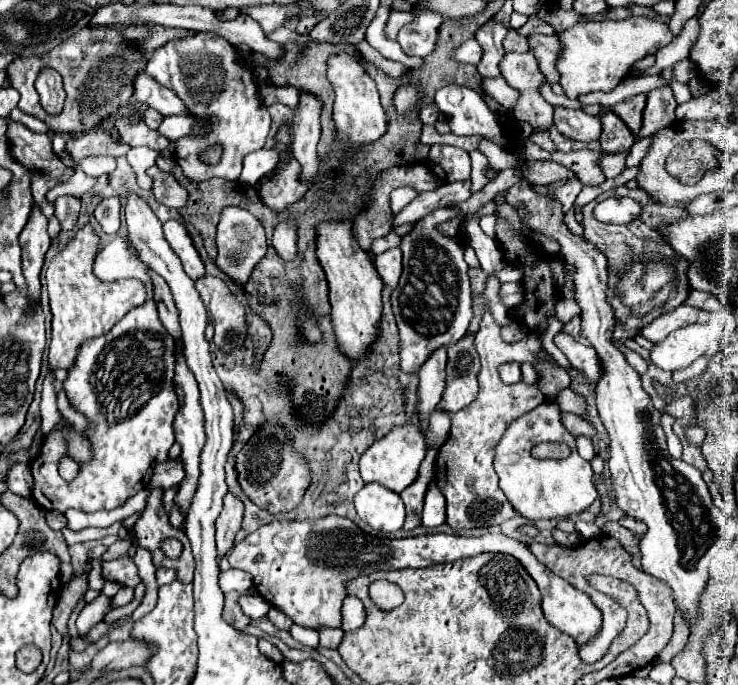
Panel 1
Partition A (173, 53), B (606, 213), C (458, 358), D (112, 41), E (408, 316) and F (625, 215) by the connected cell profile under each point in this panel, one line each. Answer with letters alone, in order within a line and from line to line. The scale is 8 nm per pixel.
A
B F
C
D
E

